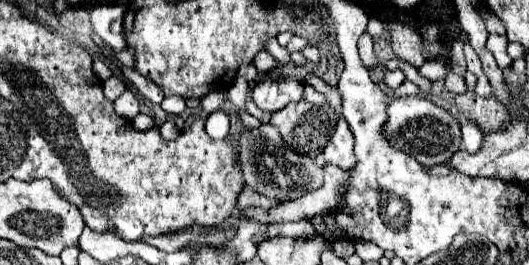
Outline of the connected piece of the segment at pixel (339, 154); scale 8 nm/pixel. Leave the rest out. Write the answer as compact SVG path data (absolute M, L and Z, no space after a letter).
M338 118L336 130L334 130L328 146L324 148L322 156L328 164L336 164L342 170L352 170L352 166L356 166L352 130L348 130L348 122L344 122L344 118Z

